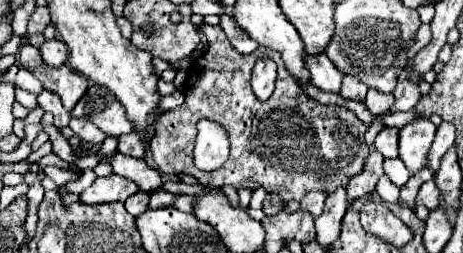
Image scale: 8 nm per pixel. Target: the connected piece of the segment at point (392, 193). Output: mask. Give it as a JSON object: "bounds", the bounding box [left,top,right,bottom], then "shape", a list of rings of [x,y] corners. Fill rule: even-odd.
{"bounds":[376,174,400,204],"shape":[[[386,174],[380,178],[376,192],[382,196],[382,200],[384,200],[384,202],[392,202],[392,204],[394,204],[394,202],[398,200],[398,196],[400,196],[400,188],[398,188],[398,186],[394,186]]]}

